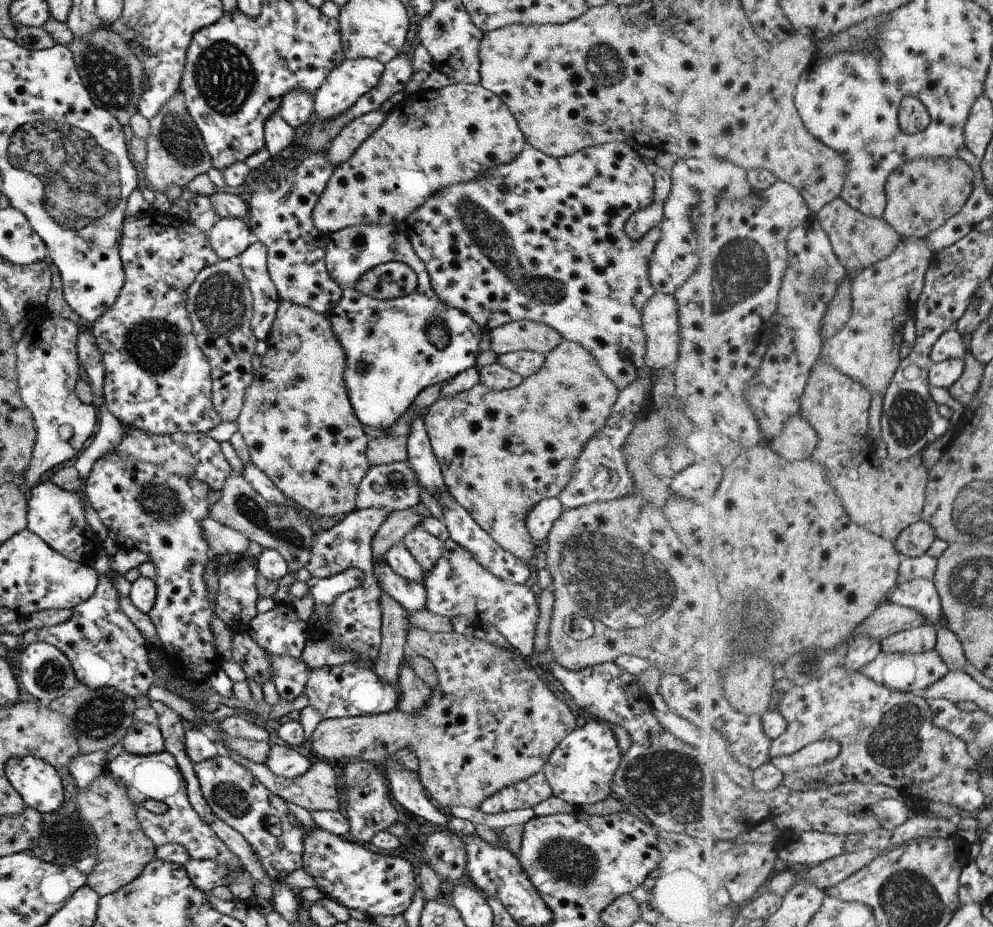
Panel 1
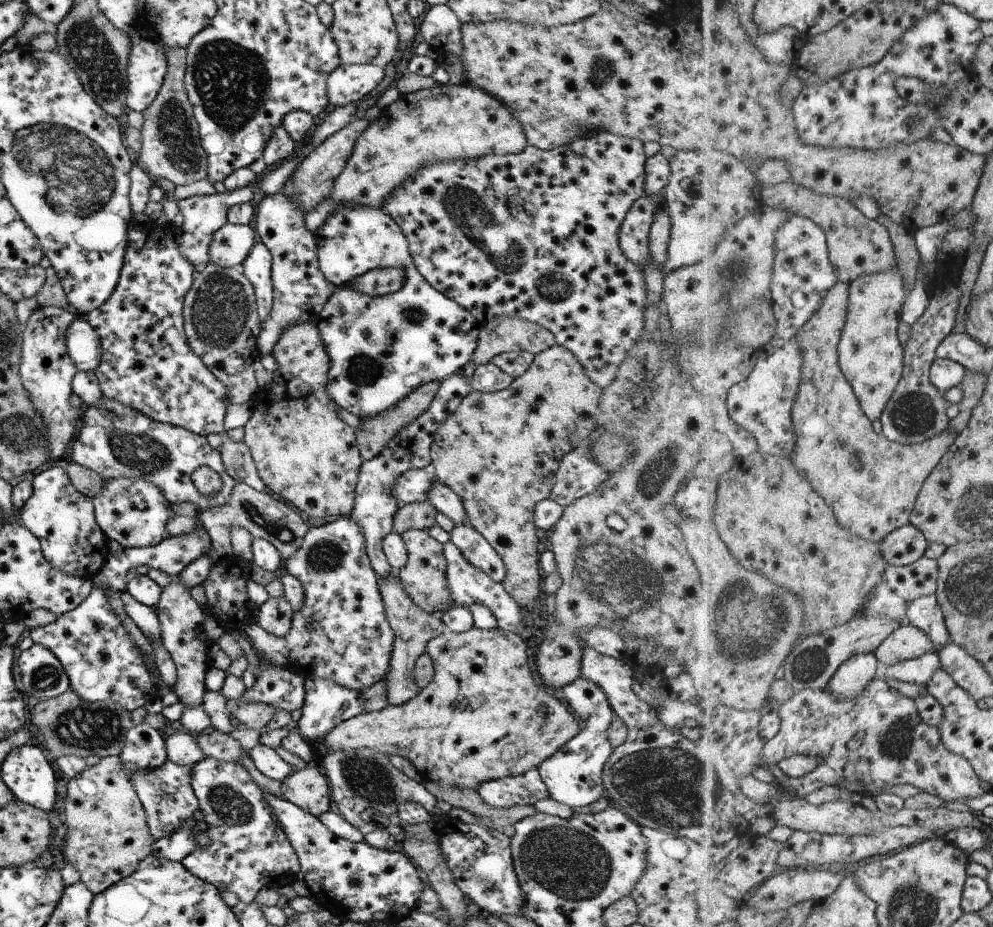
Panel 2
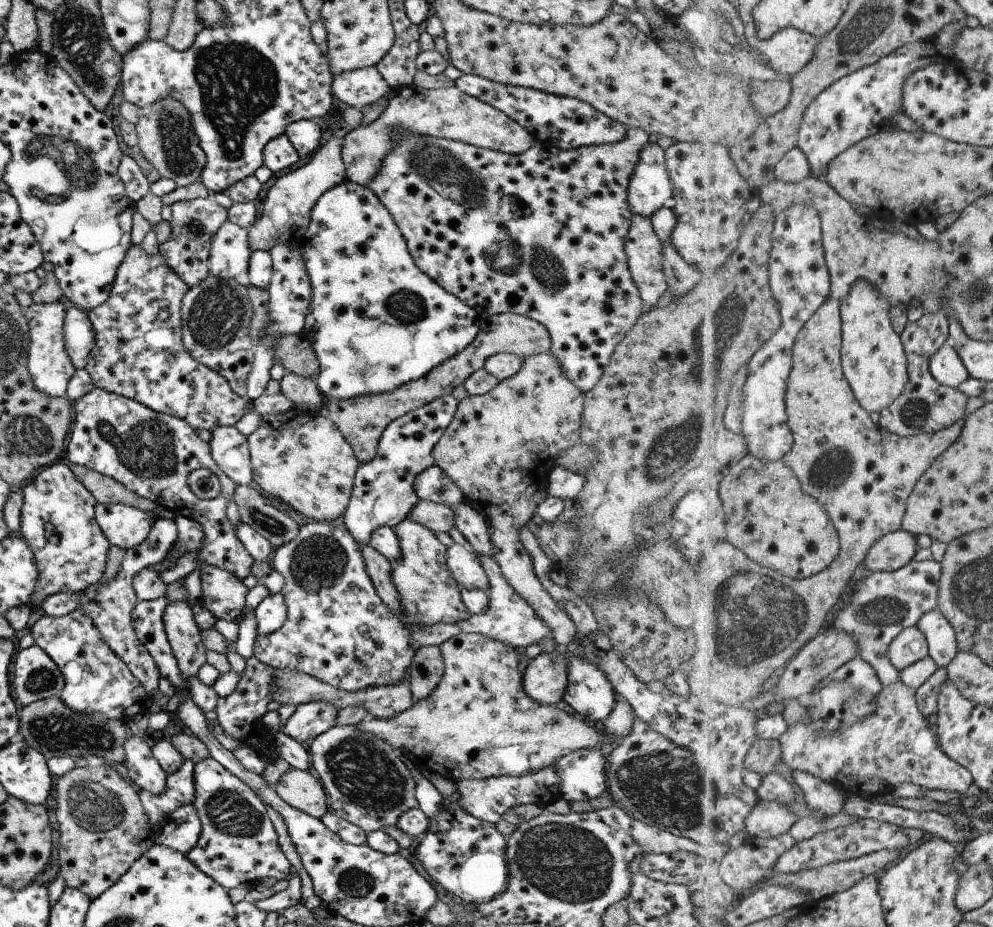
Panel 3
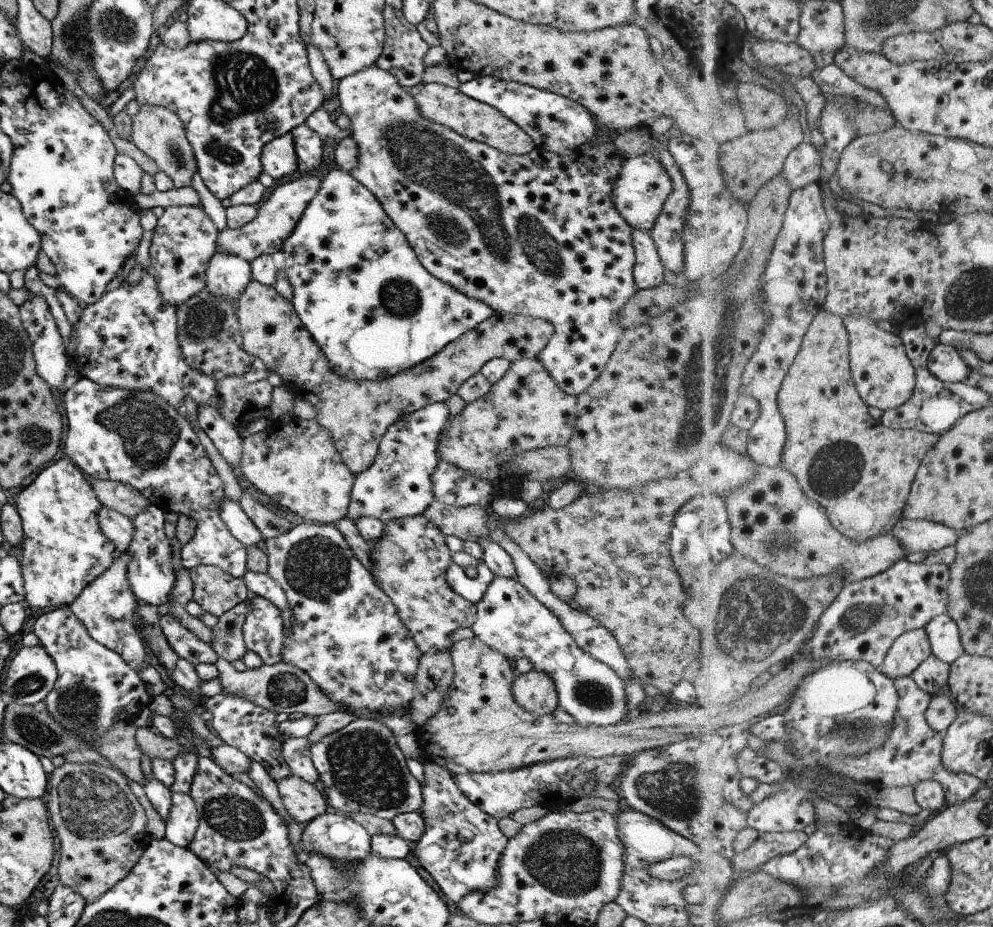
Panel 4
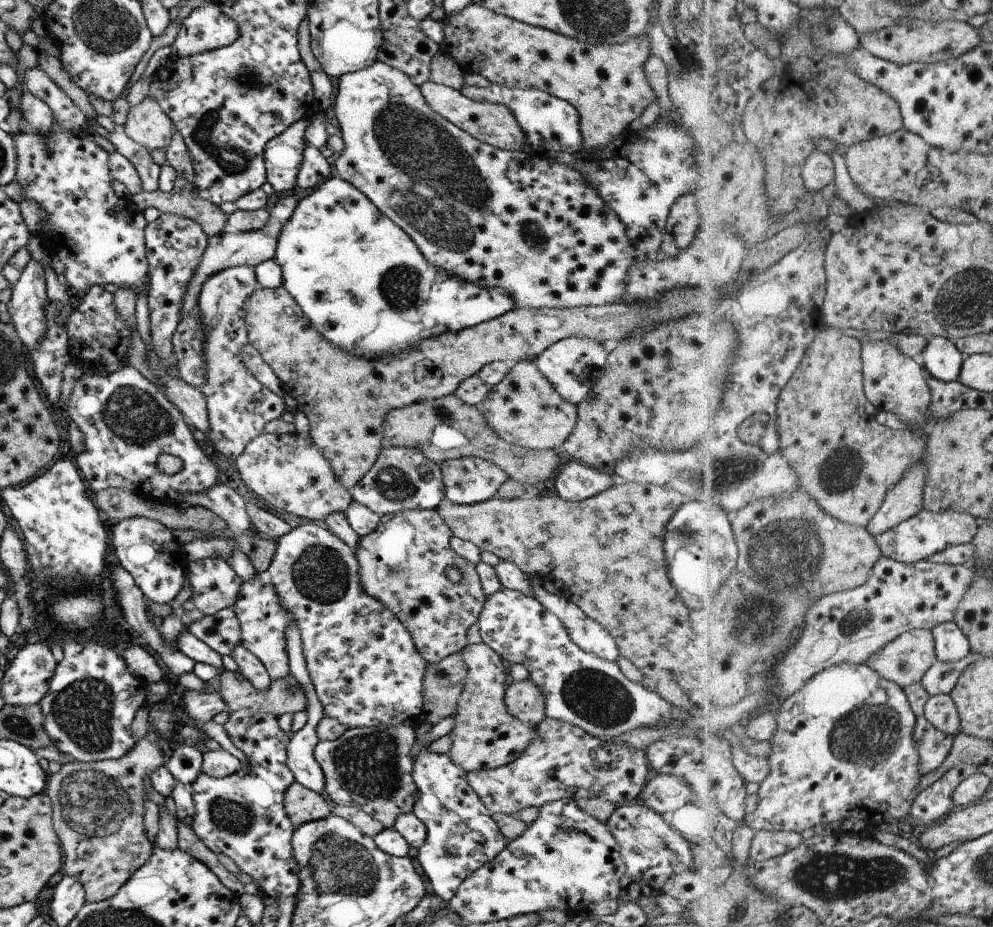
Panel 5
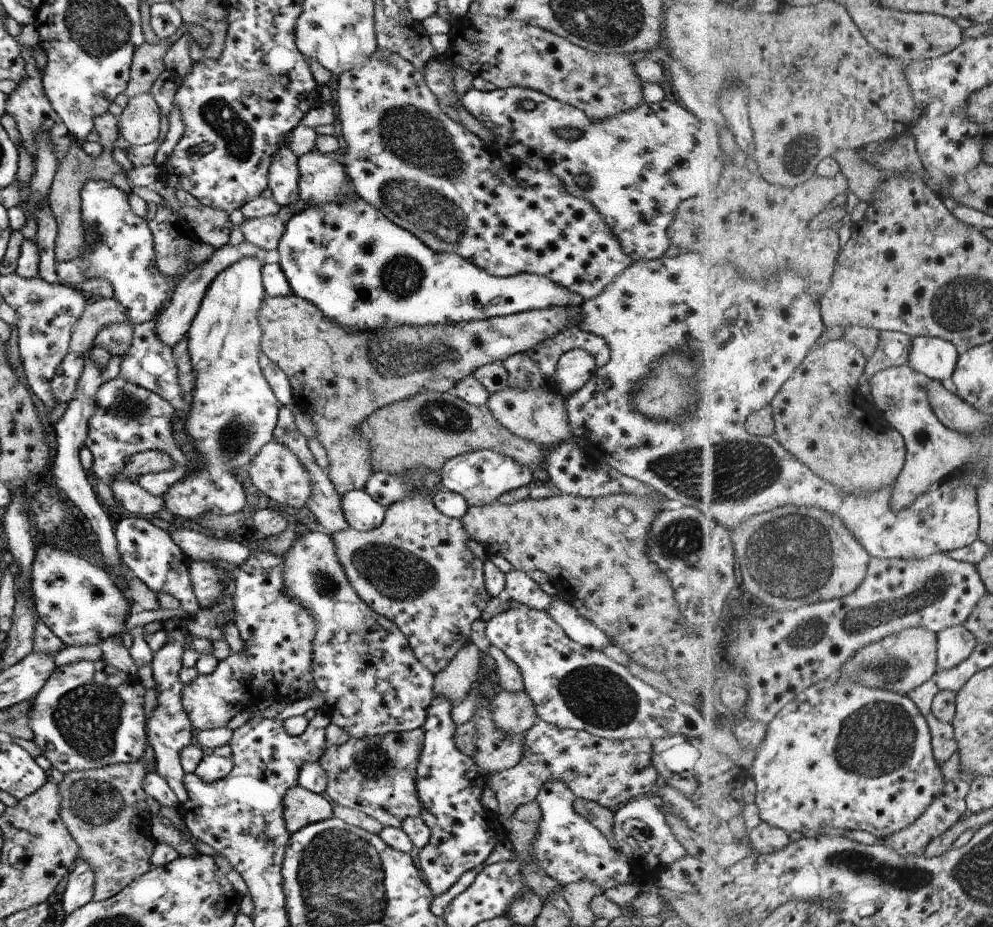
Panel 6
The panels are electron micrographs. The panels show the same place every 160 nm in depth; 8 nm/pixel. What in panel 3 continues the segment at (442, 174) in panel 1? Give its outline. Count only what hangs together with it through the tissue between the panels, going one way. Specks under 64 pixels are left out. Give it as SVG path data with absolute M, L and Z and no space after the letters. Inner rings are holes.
M453 85L439 89L406 87L392 95L386 108L371 124L359 125L342 137L341 160L345 166L346 181L367 186L373 180L373 176L381 168L381 160L393 148L391 142L393 130L427 136L427 138L455 140L455 142L509 155L522 154L535 144L531 136L517 122L493 106L463 94Z

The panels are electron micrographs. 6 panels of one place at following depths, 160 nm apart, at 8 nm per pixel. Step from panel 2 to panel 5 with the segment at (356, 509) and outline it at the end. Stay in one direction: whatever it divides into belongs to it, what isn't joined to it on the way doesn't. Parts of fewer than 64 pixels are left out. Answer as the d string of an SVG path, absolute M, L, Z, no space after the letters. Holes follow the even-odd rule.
M381 447L371 468L348 491L353 501L370 508L379 516L409 509L435 509L444 498L440 466L419 450L407 447Z

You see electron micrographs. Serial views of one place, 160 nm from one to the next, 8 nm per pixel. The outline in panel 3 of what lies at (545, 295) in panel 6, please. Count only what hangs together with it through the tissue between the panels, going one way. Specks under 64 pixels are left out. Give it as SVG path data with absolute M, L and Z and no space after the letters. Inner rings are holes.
M344 181L319 196L319 200L311 208L310 222L307 228L304 229L303 237L303 242L296 245L295 248L303 256L303 264L305 264L305 270L307 270L309 284L311 284L311 302L307 306L305 324L300 335L304 340L310 342L311 349L318 362L318 372L317 376L314 377L314 384L324 400L351 400L351 398L359 398L360 395L383 394L383 392L391 392L391 390L395 390L399 386L404 386L411 380L419 380L421 376L431 372L431 368L443 364L447 358L451 358L451 356L463 351L463 348L473 341L479 331L478 322L480 317L476 310L468 308L467 304L443 291L443 288L439 288L423 272L419 272L419 268L413 264L413 260L411 260L411 256L409 256L409 252L405 248L405 240L399 234L399 230L393 223L389 212L366 186Z

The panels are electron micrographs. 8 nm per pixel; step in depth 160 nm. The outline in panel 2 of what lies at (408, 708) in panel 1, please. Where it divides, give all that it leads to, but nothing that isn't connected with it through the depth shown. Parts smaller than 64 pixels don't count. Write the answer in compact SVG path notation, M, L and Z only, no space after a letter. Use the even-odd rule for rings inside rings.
M396 573L378 578L378 591L381 595L384 615L393 631L392 651L388 662L388 671L383 678L385 698L388 705L402 705L411 700L419 688L415 684L413 667L417 657L425 652L429 639L447 631L446 626L437 614L429 614L415 606L405 594Z

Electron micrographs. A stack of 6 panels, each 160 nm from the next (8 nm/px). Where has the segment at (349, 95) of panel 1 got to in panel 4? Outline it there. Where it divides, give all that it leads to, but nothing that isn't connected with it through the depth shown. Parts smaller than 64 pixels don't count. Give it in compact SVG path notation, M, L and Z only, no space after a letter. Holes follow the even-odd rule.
M375 64L338 80L335 93L341 112L349 119L350 137L355 141L358 152L356 165L348 170L348 174L379 201L383 212L405 235L417 260L431 276L450 284L469 298L484 302L495 314L515 313L552 324L553 334L536 359L566 395L575 398L605 368L623 332L616 322L616 312L637 290L632 279L634 250L630 238L631 228L613 204L609 206L610 190L614 187L623 156L648 153L663 165L671 179L671 192L662 204L655 224L647 233L656 246L668 278L680 281L684 261L681 232L690 203L688 186L669 154L668 146L647 128L619 132L613 136L611 143L599 143L597 146L583 143L579 146L579 152L559 156L537 147L524 155L510 155L469 140L421 116L414 98L398 83L395 76ZM519 216L523 222L523 236L517 234Z

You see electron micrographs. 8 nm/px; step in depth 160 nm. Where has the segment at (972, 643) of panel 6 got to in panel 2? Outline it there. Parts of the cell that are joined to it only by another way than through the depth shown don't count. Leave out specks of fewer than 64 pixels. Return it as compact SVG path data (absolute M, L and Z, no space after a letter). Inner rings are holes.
M936 595L922 597L910 604L906 623L915 625L927 633L936 650L946 647L952 641L948 624Z

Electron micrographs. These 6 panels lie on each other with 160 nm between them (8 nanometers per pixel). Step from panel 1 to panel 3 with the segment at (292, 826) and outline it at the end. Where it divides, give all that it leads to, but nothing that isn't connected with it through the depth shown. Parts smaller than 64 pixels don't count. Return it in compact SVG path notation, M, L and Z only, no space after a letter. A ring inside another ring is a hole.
M210 758L194 765L192 780L192 806L199 818L200 836L185 858L226 890L243 888L249 891L265 876L287 879L291 867L277 845L277 835L258 796Z

